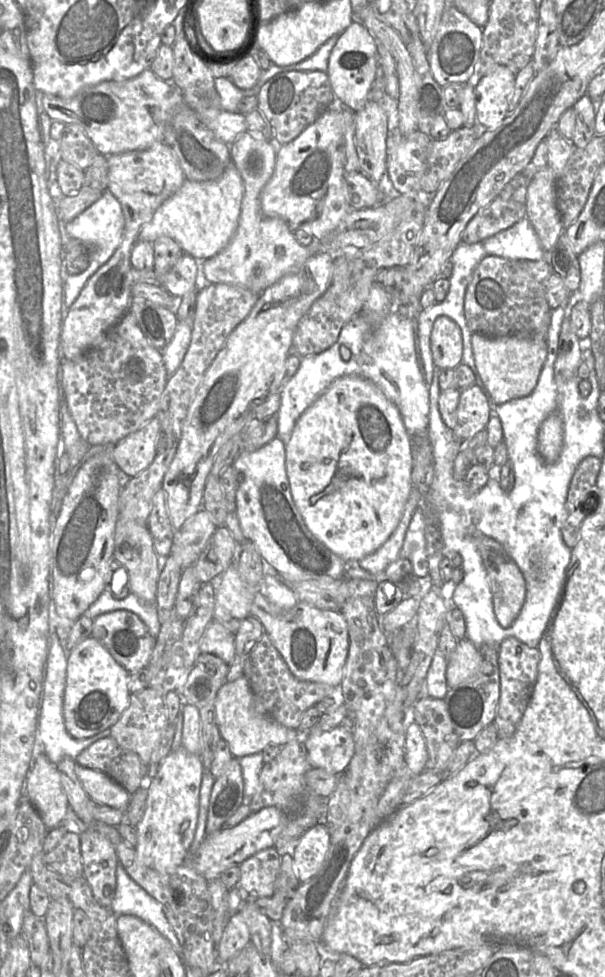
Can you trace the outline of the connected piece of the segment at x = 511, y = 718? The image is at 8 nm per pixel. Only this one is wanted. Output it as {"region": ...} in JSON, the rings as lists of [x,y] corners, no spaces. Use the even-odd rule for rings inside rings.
{"region":[[[515,637],[505,638],[498,647],[498,662],[500,670],[500,698],[493,723],[499,739],[507,739],[516,732],[528,707],[536,686],[540,651],[521,642]]]}

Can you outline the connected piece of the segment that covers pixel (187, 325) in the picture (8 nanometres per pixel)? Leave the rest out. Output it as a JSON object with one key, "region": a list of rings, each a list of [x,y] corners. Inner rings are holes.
{"region":[[[193,320],[178,321],[171,341],[160,352],[167,375],[172,376],[181,365],[191,342]]]}

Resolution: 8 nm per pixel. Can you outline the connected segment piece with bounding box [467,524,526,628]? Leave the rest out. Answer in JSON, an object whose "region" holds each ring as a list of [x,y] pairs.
{"region":[[[472,524],[467,534],[480,553],[487,572],[488,584],[492,594],[494,614],[503,628],[508,628],[518,617],[526,598],[526,582],[514,560],[496,540],[484,535]]]}

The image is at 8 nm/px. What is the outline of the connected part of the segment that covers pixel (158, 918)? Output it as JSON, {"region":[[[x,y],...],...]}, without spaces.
{"region":[[[119,864],[116,869],[116,894],[111,905],[118,915],[133,915],[164,936],[182,958],[183,948],[167,920],[162,905],[141,888]]]}

